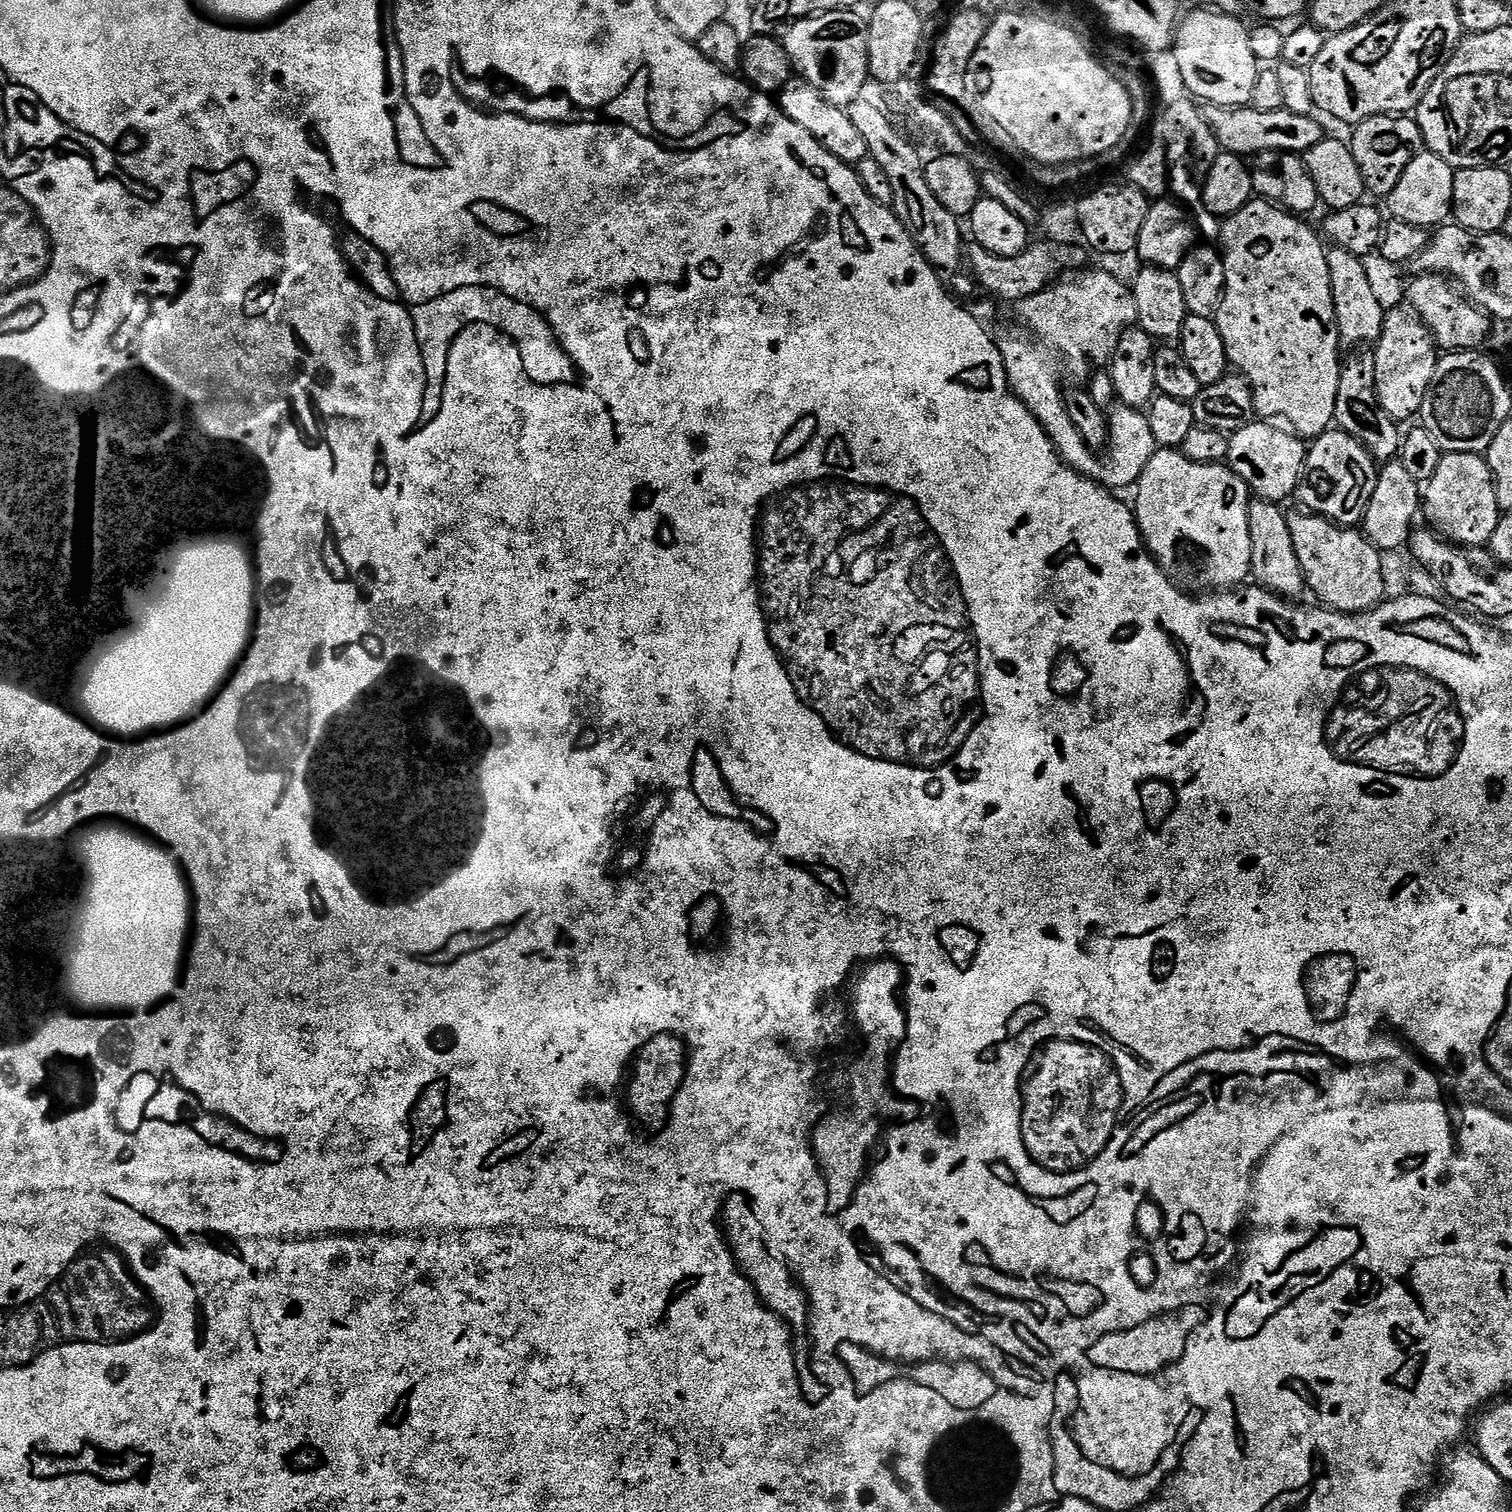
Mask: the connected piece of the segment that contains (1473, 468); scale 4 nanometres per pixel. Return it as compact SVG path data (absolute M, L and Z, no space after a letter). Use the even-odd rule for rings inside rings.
M1448 452L1422 492L1422 516L1443 539L1461 546L1484 546L1498 526L1502 509L1487 459L1475 452Z

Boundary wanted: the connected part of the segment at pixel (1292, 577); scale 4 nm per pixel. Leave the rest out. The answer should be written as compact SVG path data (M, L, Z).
M1249 499L1248 525L1250 526L1250 576L1259 587L1276 596L1296 598L1305 591L1304 571L1294 554L1294 538L1290 538L1290 526L1285 509L1277 501Z

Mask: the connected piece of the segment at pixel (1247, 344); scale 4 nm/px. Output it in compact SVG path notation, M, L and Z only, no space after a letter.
M1253 198L1223 221L1219 247L1226 266L1226 286L1215 322L1226 346L1229 365L1246 377L1252 387L1257 413L1264 418L1285 420L1280 422L1301 438L1315 438L1329 431L1336 418L1342 345L1334 314L1334 294L1330 290L1325 241L1320 241L1304 220L1307 219L1267 200Z

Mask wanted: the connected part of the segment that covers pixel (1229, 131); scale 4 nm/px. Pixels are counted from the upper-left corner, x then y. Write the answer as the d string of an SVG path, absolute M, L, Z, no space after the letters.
M1204 104L1204 117L1209 126L1214 130L1221 149L1226 152L1233 152L1235 156L1255 158L1261 152L1294 152L1303 154L1310 150L1310 146L1318 146L1320 140L1325 139L1326 132L1320 129L1315 115L1294 114L1290 110L1254 110L1251 106L1243 108L1223 108L1217 104Z

